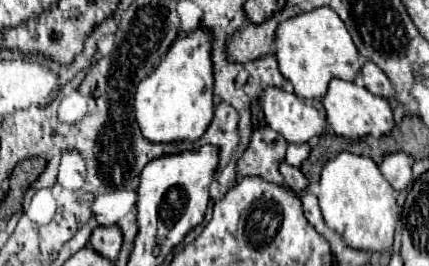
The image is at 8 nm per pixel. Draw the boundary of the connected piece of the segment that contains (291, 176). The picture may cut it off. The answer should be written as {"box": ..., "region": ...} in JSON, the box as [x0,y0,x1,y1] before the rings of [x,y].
{"box":[279,163,309,193],"region":[[[283,163],[283,165],[279,167],[279,171],[281,171],[281,175],[285,177],[285,185],[287,185],[289,189],[293,189],[295,193],[303,193],[303,191],[307,189],[309,181],[307,181],[307,177],[299,171],[299,167],[291,167],[291,165]]]}

